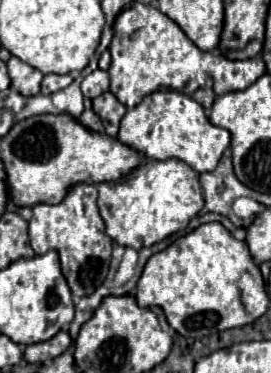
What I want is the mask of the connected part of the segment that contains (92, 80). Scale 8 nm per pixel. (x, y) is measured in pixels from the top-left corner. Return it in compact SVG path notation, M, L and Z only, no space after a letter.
M96 69L88 77L84 77L84 81L82 81L82 93L84 93L84 97L94 99L94 97L98 97L98 95L102 95L102 93L108 91L108 83L110 83L108 73L102 71L102 69Z

